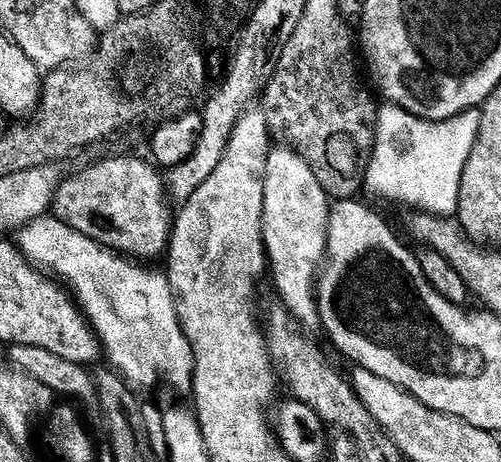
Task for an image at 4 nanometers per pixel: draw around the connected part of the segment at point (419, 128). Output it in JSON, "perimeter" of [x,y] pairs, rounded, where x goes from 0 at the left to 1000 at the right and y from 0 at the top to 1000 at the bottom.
{"perimeter":[[[766,225],[752,245],[745,320],[729,357],[731,407],[735,400],[752,424],[766,426],[772,435],[790,435],[796,444],[824,444],[832,448],[830,455],[858,468],[902,468],[916,442],[920,379],[952,301],[956,247],[958,238],[946,234],[914,245],[892,262],[838,262],[814,251],[794,227]]]}

